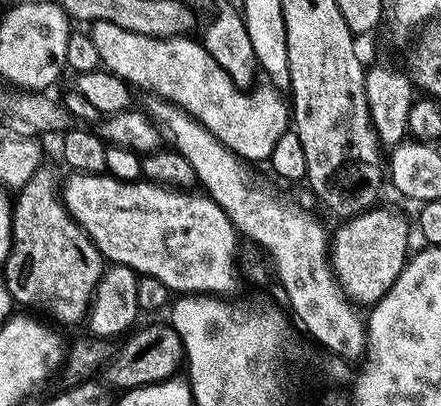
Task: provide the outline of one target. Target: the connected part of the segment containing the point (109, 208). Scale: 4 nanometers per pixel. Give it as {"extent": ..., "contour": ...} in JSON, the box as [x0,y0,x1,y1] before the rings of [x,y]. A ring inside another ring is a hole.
{"extent":[60,172,240,296],"contour":[[[74,172],[69,176],[71,178],[67,180],[66,187],[63,185],[60,190],[62,204],[94,241],[107,263],[115,262],[121,268],[134,270],[143,278],[158,280],[178,296],[230,296],[226,294],[232,293],[240,285],[240,235],[232,220],[228,220],[225,212],[208,196],[158,186],[145,180],[121,182],[111,178],[109,173]]]}

